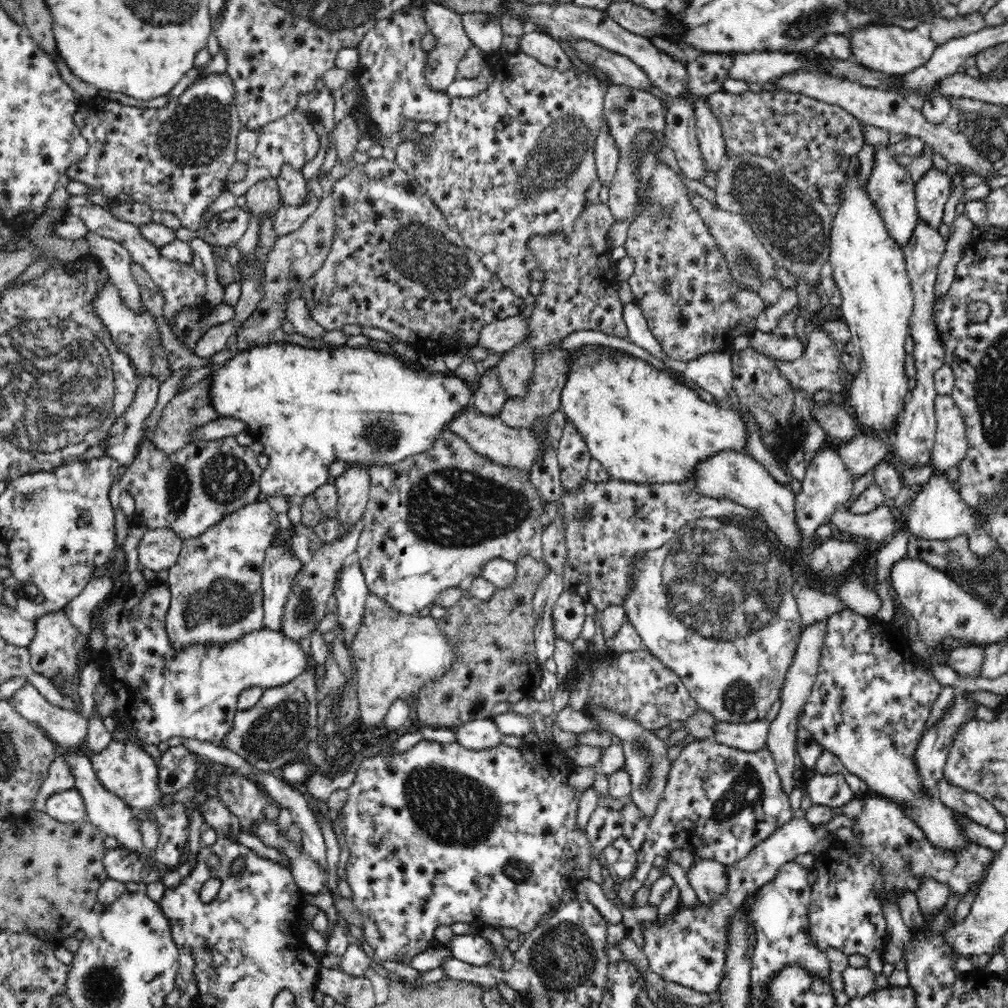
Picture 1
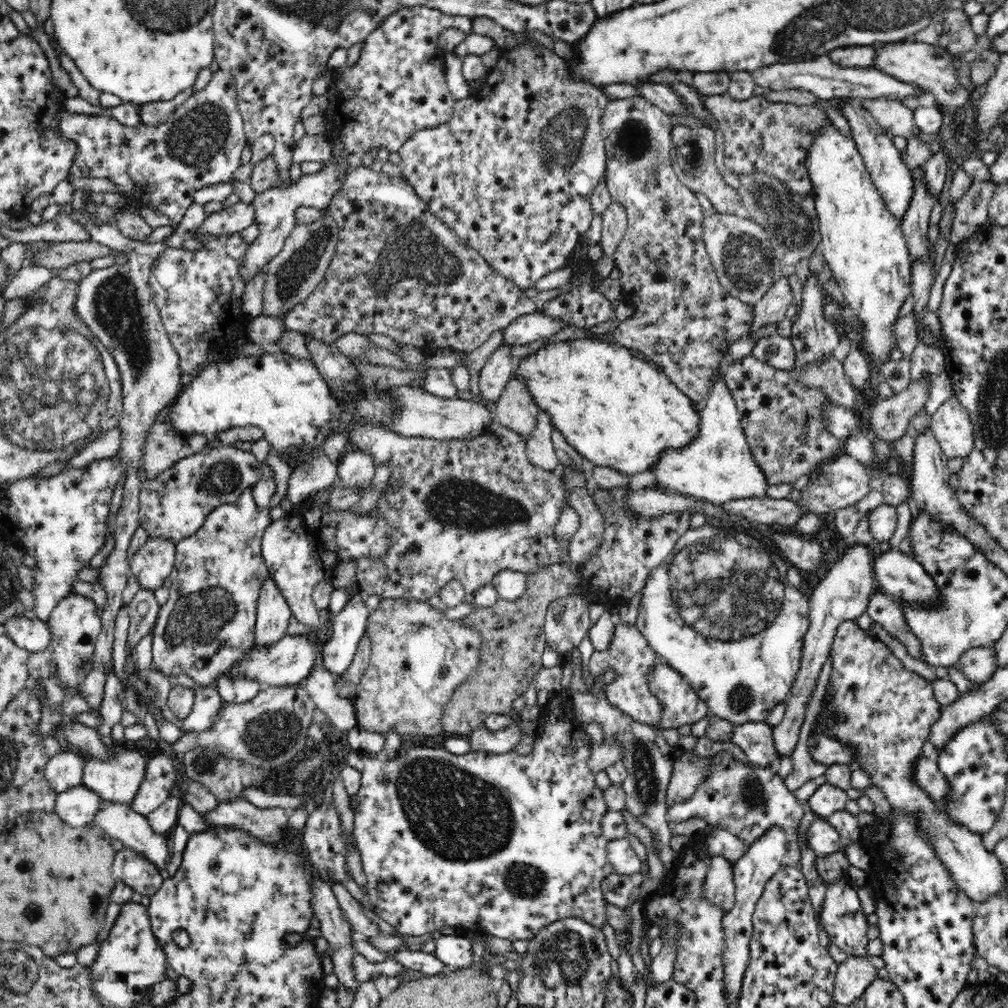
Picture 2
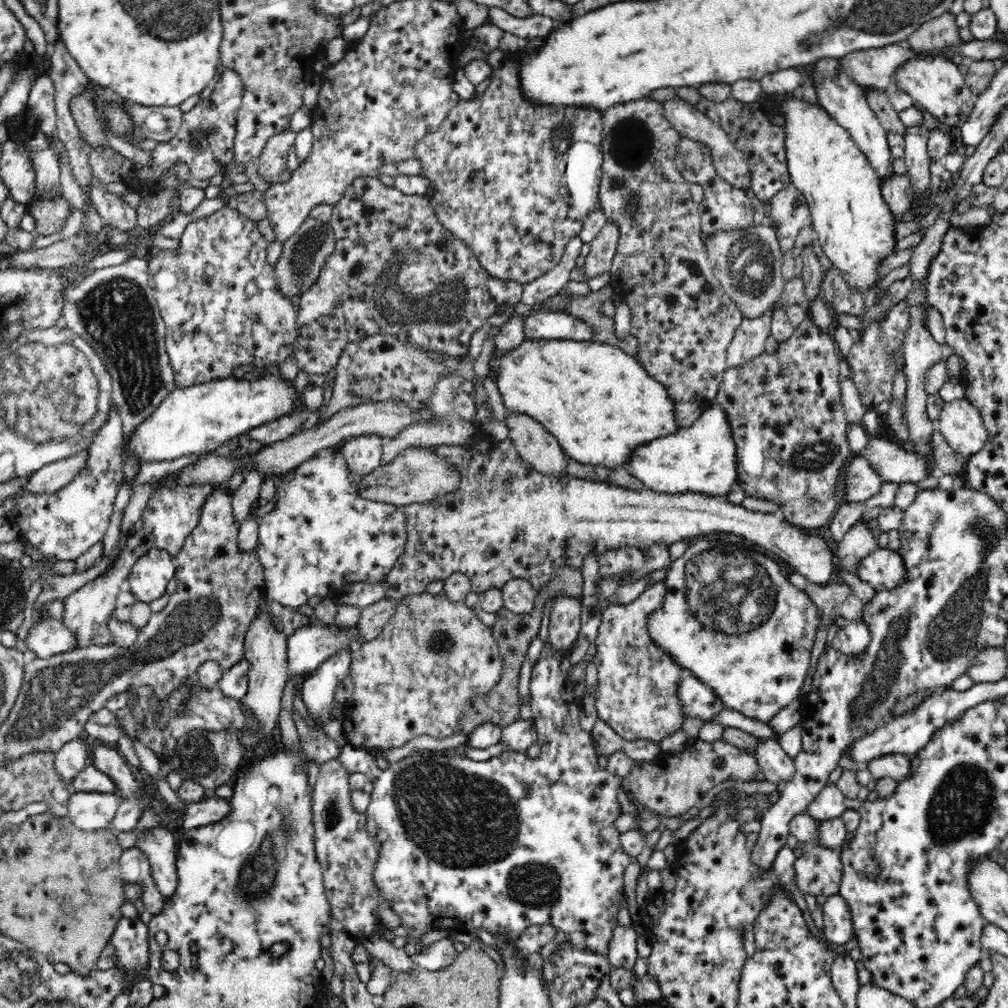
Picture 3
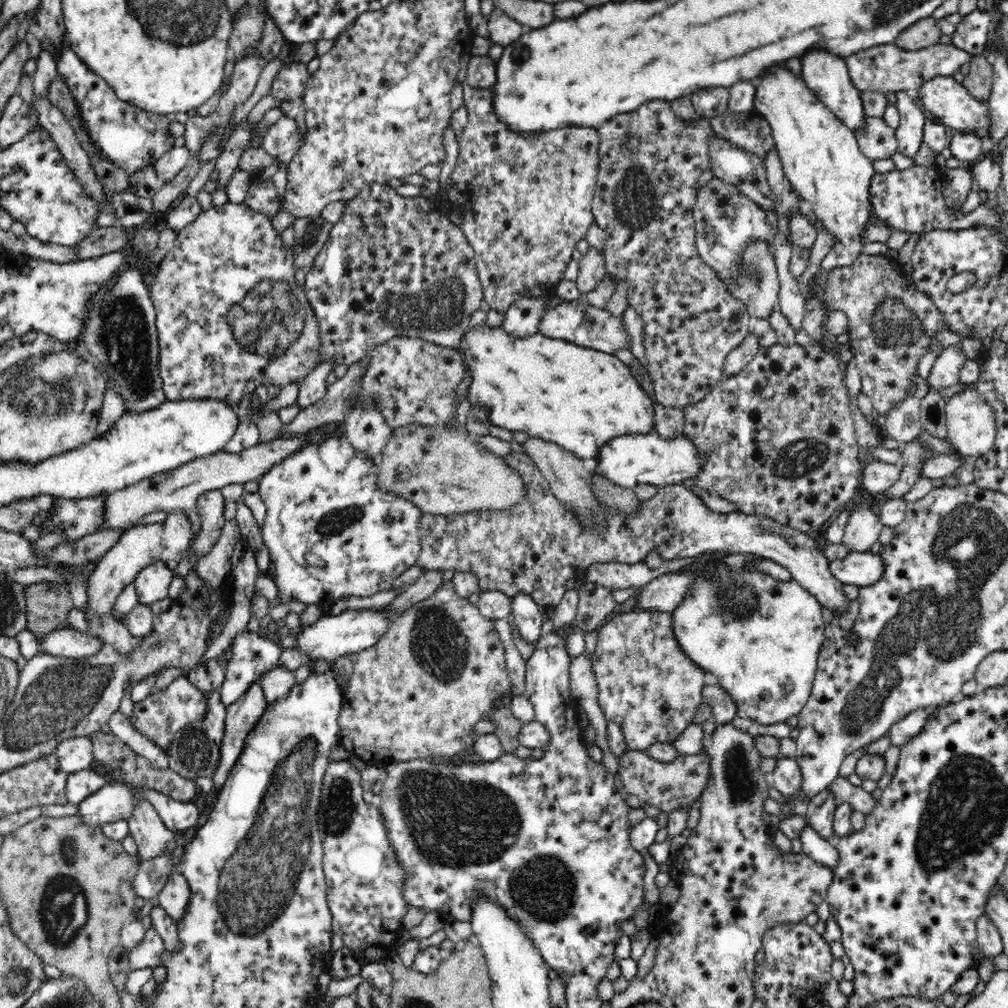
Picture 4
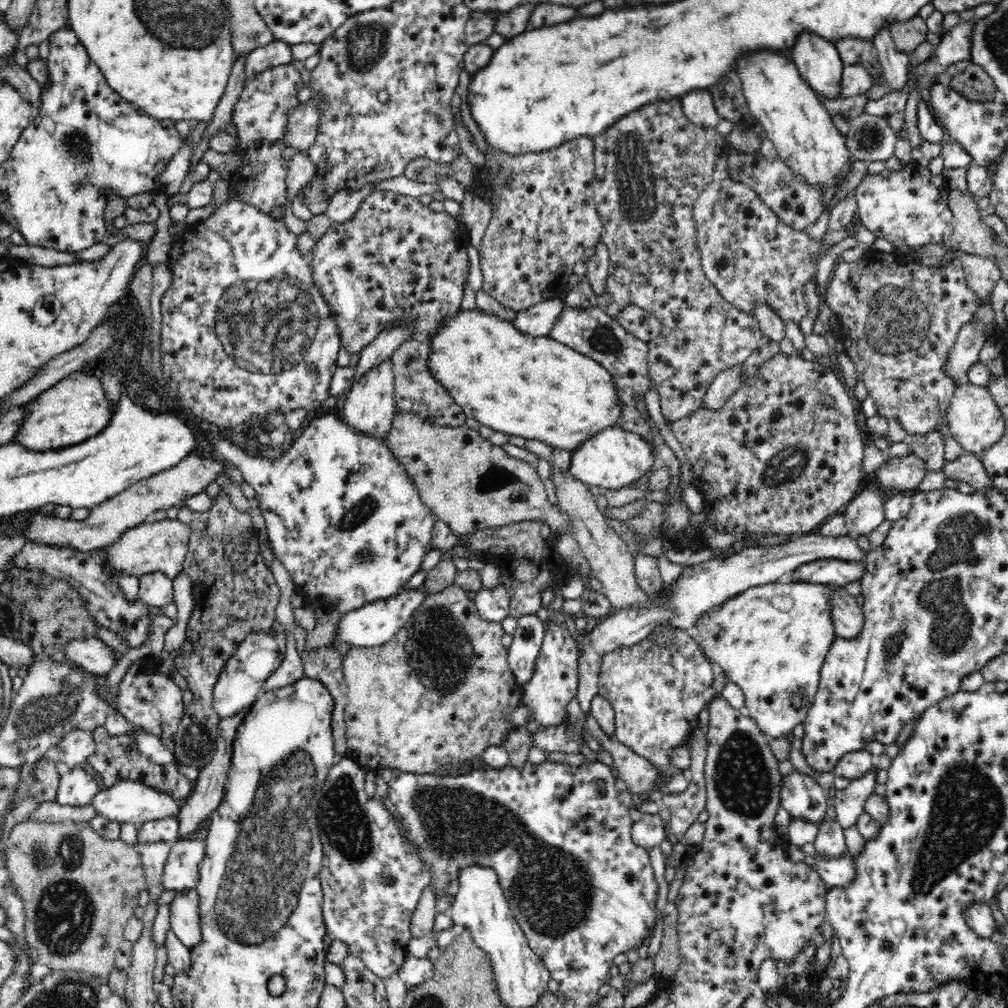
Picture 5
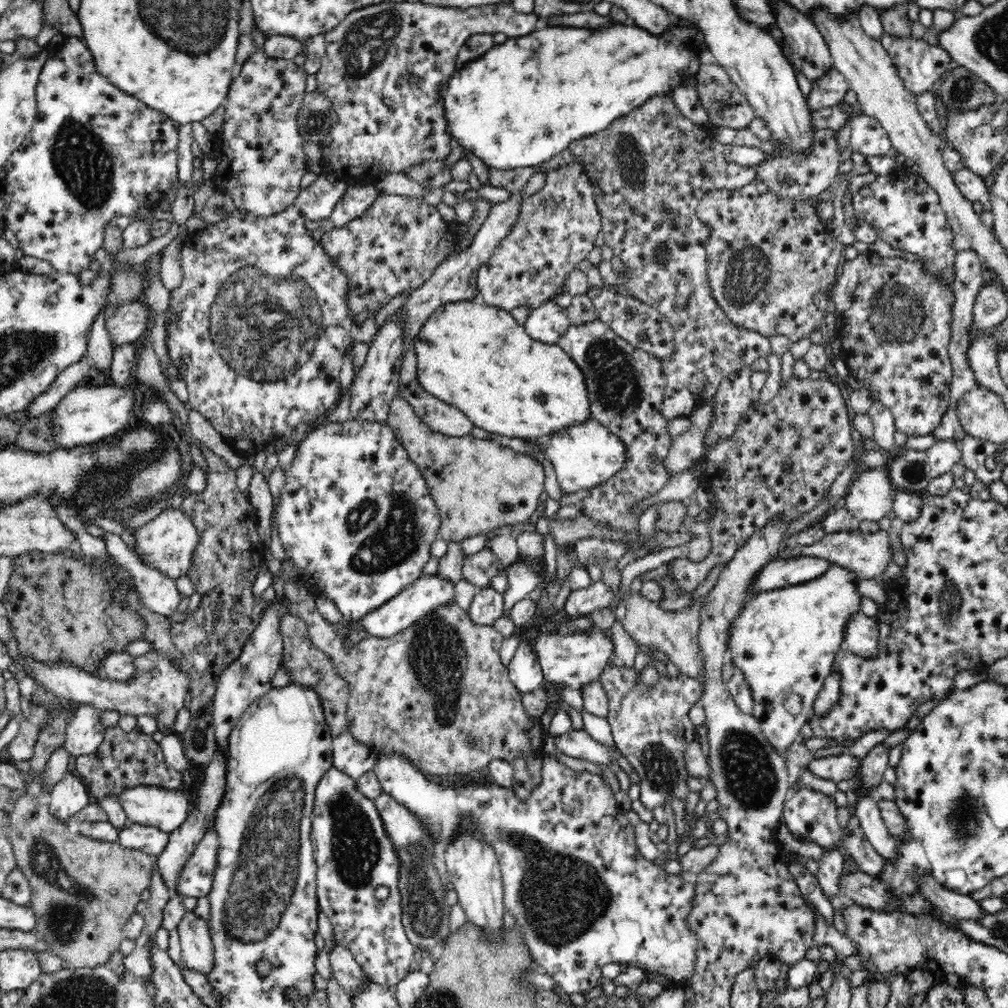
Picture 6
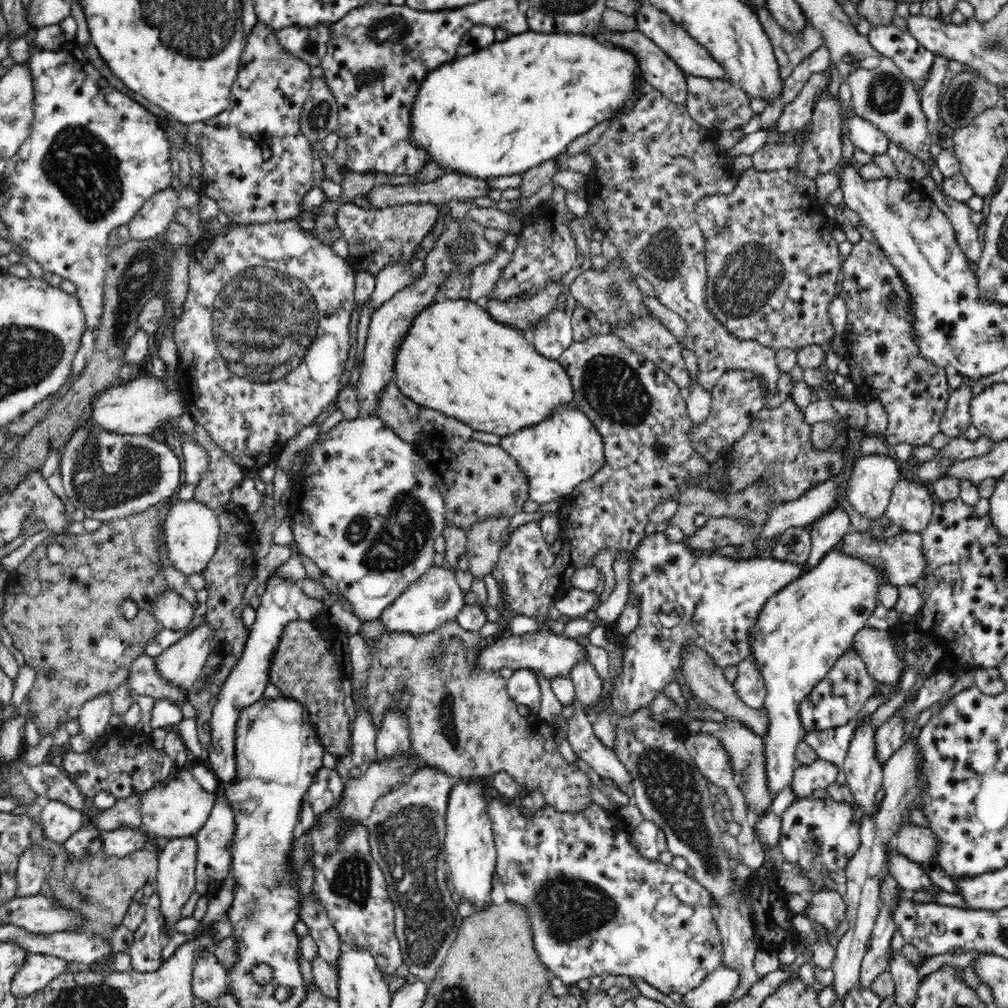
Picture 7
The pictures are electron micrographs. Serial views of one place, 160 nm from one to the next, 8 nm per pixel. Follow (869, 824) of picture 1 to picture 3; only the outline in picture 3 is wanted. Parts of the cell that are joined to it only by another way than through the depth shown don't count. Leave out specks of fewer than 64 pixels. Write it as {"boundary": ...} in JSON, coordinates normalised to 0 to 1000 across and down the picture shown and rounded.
{"boundary":[[[835,888],[820,890],[815,904],[816,924],[820,934],[837,938],[847,932],[847,918],[845,918],[843,902]]]}

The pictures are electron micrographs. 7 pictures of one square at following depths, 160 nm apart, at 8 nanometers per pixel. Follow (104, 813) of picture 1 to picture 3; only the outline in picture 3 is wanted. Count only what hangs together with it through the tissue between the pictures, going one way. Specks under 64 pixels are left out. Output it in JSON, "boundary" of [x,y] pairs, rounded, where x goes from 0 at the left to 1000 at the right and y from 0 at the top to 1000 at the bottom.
{"boundary":[[[162,820],[139,827],[135,839],[149,854],[151,869],[159,887],[169,891],[177,881],[175,849],[177,839],[173,827]]]}

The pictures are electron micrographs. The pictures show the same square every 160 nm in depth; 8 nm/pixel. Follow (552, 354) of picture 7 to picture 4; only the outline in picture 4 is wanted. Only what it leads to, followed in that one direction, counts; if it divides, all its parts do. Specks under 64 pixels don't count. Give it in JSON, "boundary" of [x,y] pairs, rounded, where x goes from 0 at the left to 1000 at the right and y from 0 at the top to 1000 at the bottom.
{"boundary":[[[520,295],[510,299],[510,302],[500,311],[498,326],[508,333],[521,334],[534,330],[534,321],[542,305],[540,295]]]}

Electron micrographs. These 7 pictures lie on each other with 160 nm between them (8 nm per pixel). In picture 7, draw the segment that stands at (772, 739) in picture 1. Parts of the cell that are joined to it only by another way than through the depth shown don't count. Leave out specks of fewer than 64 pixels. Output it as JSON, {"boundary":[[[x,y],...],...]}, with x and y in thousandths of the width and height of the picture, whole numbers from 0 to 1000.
{"boundary":[[[856,451],[847,460],[839,496],[856,512],[870,516],[878,510],[887,482],[896,476],[889,456],[879,451]]]}

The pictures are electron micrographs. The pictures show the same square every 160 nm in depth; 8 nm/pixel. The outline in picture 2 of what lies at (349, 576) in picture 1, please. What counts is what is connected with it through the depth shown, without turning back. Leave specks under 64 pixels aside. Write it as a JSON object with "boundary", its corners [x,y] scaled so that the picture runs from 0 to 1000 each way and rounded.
{"boundary":[[[351,581],[347,585],[348,593],[343,598],[343,601],[335,609],[331,610],[328,633],[321,637],[320,641],[320,660],[327,669],[335,669],[337,672],[345,665],[345,661],[347,661],[353,645],[355,645],[354,641],[358,636],[359,630],[362,628],[366,612],[365,605],[361,599],[363,591],[358,586],[358,583]]]}

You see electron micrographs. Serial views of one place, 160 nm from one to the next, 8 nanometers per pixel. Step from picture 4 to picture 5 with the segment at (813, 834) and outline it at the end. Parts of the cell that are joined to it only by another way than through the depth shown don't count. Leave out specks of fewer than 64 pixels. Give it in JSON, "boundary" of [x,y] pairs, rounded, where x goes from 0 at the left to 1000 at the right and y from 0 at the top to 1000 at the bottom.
{"boundary":[[[813,847],[808,849],[811,852],[809,862],[818,876],[829,881],[843,879],[843,875],[847,873],[847,867],[849,867],[849,860],[843,849],[836,848],[833,851],[816,851]]]}

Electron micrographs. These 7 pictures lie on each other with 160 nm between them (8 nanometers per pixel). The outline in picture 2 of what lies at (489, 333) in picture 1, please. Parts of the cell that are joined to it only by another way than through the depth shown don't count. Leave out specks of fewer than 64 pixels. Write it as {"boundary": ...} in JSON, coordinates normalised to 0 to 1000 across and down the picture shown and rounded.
{"boundary":[[[538,310],[522,311],[511,315],[499,326],[499,339],[506,343],[524,342],[536,335],[546,335],[560,324],[558,318],[544,314]]]}

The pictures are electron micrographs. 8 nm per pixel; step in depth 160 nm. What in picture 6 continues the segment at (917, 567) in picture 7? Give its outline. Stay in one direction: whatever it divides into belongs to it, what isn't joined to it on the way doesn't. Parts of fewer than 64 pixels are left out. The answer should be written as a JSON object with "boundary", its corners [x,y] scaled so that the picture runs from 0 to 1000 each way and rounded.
{"boundary":[[[854,525],[844,529],[826,529],[817,531],[817,534],[804,542],[789,542],[786,544],[777,543],[772,546],[766,555],[785,555],[788,553],[805,552],[813,553],[829,559],[834,563],[841,561],[843,566],[847,566],[853,574],[864,574],[873,571],[879,562],[885,558],[885,544],[883,543],[883,530],[877,526],[871,526],[869,530],[855,528]]]}

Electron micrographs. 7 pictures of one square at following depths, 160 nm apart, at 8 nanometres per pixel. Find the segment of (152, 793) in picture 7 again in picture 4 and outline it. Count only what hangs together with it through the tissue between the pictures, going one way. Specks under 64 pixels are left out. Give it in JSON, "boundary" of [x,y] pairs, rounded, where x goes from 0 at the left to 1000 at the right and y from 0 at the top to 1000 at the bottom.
{"boundary":[[[105,777],[99,784],[83,792],[77,798],[77,811],[88,820],[100,820],[102,817],[115,815],[131,810],[135,800],[133,783],[123,777]]]}

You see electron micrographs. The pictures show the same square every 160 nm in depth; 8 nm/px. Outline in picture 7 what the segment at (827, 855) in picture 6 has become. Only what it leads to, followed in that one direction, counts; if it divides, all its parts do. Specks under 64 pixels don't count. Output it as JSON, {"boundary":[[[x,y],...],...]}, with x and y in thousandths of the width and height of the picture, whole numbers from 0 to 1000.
{"boundary":[[[818,882],[806,887],[799,910],[809,918],[817,920],[818,931],[823,931],[827,929],[833,915],[837,915],[837,907],[839,907],[839,897],[833,885]]]}

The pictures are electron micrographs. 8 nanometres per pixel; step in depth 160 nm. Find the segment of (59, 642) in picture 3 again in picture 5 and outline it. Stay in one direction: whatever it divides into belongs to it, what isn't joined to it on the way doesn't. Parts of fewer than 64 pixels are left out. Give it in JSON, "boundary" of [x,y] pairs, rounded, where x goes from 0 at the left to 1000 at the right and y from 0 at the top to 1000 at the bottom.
{"boundary":[[[95,633],[69,635],[62,643],[61,651],[71,654],[86,667],[103,671],[113,663],[113,645],[104,636]]]}

